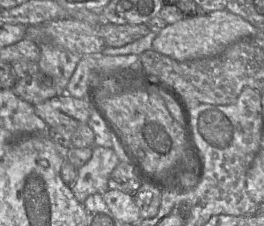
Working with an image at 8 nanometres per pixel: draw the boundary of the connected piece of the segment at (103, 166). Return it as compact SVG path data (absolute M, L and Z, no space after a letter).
M95 145L90 160L77 170L76 181L71 187L75 198L83 204L90 195L103 195L109 189L109 176L119 162L113 148Z

